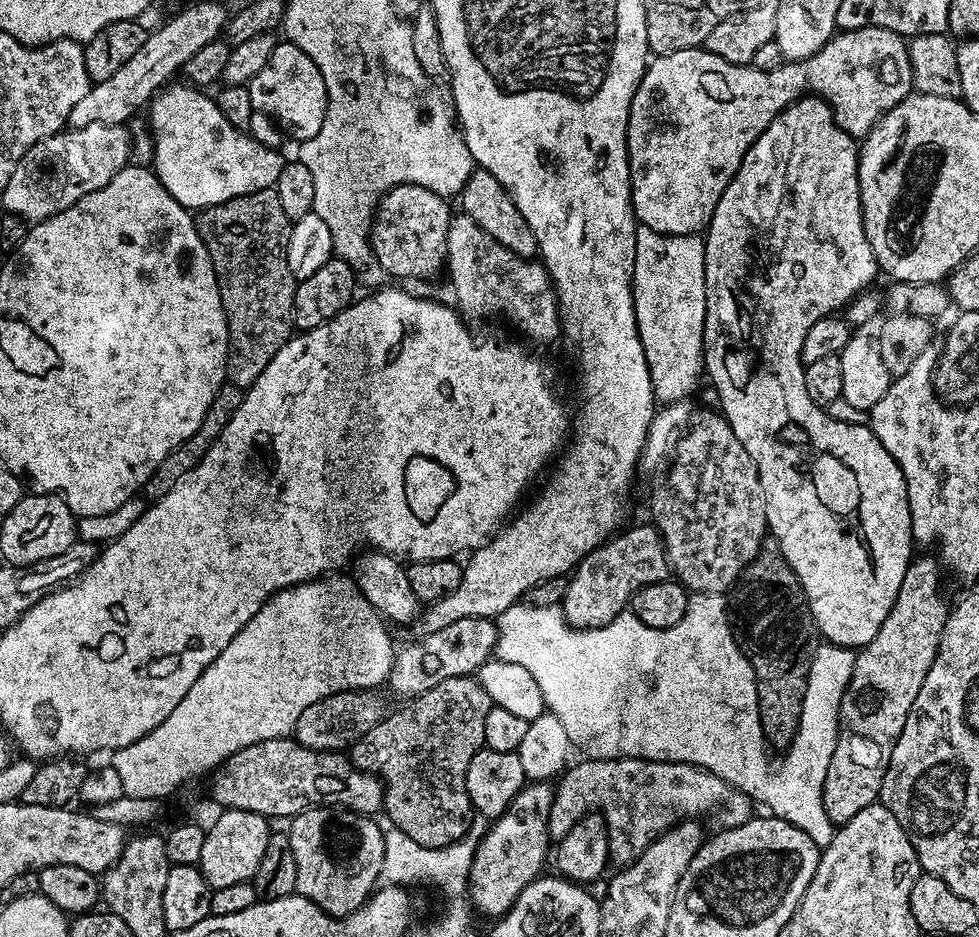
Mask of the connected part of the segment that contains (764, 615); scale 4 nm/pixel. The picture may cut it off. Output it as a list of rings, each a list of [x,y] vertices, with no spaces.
[[[765,543],[753,560],[745,566],[742,578],[734,585],[735,592],[734,635],[736,643],[744,652],[744,657],[750,662],[756,675],[760,725],[764,731],[764,739],[773,749],[787,750],[792,747],[792,739],[796,737],[796,731],[800,728],[800,715],[804,709],[808,689],[808,675],[812,669],[812,660],[816,657],[816,649],[822,643],[822,637],[816,629],[814,614],[810,610],[802,586],[775,543]]]

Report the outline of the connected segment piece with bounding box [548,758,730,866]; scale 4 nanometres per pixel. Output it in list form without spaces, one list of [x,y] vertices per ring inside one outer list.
[[[585,758],[580,762],[576,765],[573,763],[555,781],[548,819],[548,839],[558,842],[566,838],[570,826],[585,819],[589,815],[588,808],[595,804],[608,808],[608,855],[616,866],[631,864],[657,836],[689,818],[700,818],[703,812],[718,807],[730,793],[730,786],[722,778],[704,768],[695,768],[693,764]]]

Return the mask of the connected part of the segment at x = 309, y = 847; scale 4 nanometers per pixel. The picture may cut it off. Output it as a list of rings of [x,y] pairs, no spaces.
[[[339,806],[307,808],[291,817],[292,828],[287,829],[287,834],[294,850],[294,862],[298,862],[296,892],[332,916],[349,916],[351,912],[361,908],[377,887],[376,879],[379,878],[380,872],[385,871],[385,829],[379,828],[374,821],[372,816],[361,816],[358,812],[350,812]]]

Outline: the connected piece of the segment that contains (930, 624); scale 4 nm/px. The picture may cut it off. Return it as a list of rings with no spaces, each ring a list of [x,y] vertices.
[[[917,555],[902,578],[902,586],[898,586],[898,598],[894,598],[894,606],[890,606],[886,622],[882,622],[882,626],[878,626],[878,634],[874,634],[874,638],[870,638],[870,642],[855,653],[850,682],[840,703],[840,729],[836,735],[834,754],[830,758],[830,770],[826,770],[826,782],[822,788],[826,814],[833,825],[850,822],[858,810],[866,810],[866,806],[879,801],[882,782],[890,766],[890,754],[894,754],[894,746],[902,734],[902,726],[906,726],[910,706],[914,706],[914,698],[918,698],[918,690],[922,690],[926,674],[930,674],[930,666],[934,666],[944,624],[948,620],[950,600],[948,604],[944,597],[940,572],[942,565],[935,555]]]

